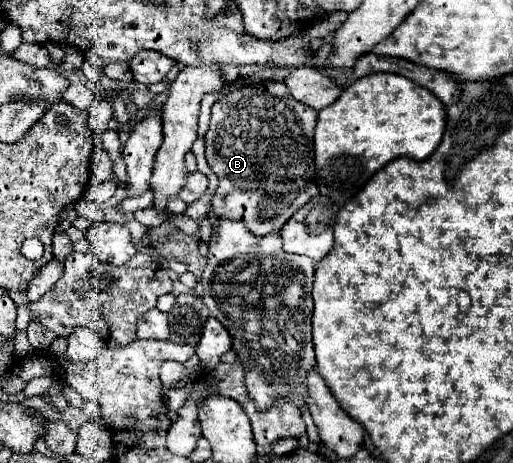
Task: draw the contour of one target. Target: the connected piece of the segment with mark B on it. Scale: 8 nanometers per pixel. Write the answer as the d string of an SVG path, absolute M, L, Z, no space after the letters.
M264 81L234 91L212 105L210 129L206 133L206 161L218 175L218 189L212 199L212 211L218 219L240 221L254 235L278 233L284 223L310 199L318 197L314 163L314 127L318 113L296 101L290 89L278 81Z

